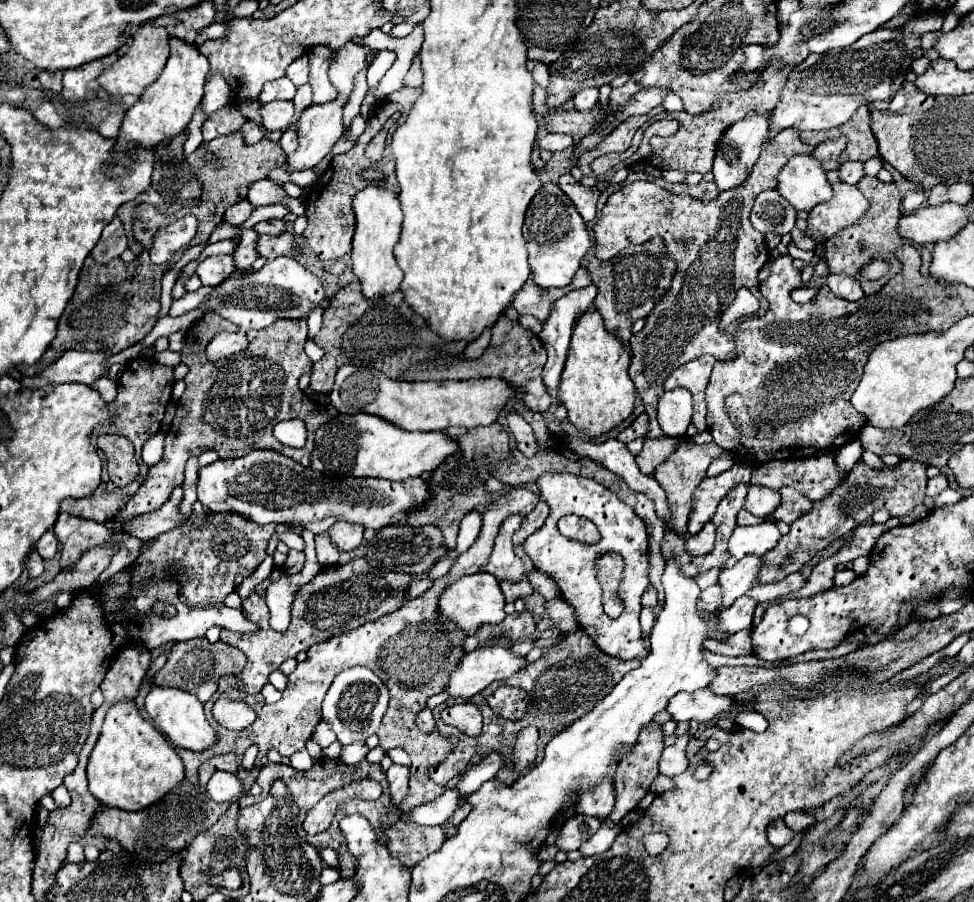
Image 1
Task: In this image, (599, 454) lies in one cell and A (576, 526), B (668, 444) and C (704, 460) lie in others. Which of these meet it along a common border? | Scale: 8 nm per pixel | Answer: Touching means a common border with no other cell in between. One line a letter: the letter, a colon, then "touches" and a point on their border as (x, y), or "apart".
A: apart
B: touches (640, 468)
C: touches (665, 496)

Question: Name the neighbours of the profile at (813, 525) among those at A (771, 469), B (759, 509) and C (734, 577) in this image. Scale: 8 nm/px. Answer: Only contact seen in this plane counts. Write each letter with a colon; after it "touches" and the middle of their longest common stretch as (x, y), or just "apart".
A: touches (829, 493)
B: apart
C: touches (758, 570)

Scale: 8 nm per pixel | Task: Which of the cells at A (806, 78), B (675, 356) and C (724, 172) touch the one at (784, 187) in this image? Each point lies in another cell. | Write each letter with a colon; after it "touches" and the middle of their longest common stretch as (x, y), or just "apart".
A: apart
B: touches (787, 163)
C: apart

